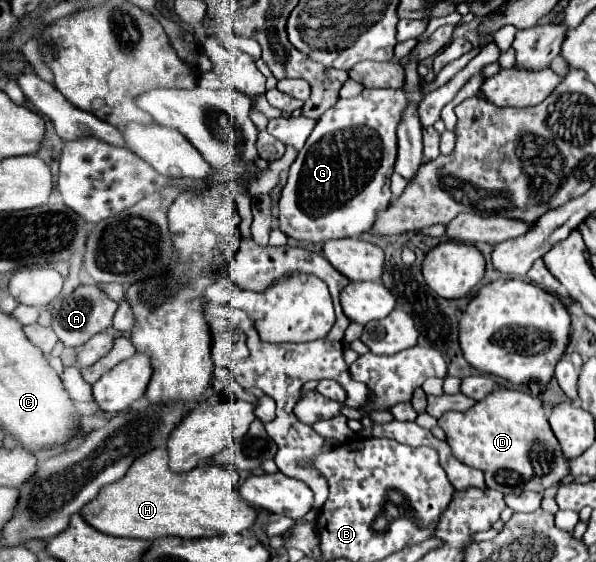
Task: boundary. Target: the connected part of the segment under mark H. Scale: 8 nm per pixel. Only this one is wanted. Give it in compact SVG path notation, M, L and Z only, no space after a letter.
M155 448L137 458L129 472L111 486L101 490L101 496L81 510L81 516L93 528L123 538L157 540L161 536L177 538L211 538L219 534L241 534L257 522L259 510L245 504L237 492L237 472L229 466L201 464L187 474L169 470L165 448Z

